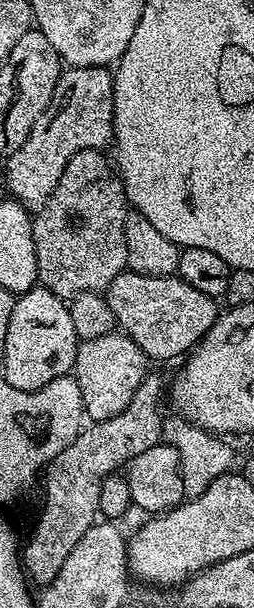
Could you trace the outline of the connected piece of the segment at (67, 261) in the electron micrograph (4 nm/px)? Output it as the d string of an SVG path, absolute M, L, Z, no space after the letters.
M80 150L66 164L58 188L46 200L46 204L32 219L34 248L38 256L38 282L63 300L71 300L77 294L95 294L107 291L114 276L123 274L128 265L124 217L130 213L126 205L124 183L120 181L113 163L104 159L99 150Z

